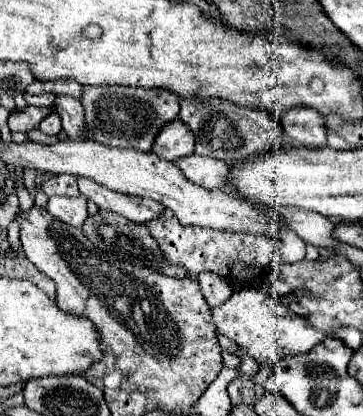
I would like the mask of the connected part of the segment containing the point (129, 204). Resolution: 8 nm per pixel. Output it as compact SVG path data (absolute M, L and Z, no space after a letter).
M79 177L77 185L79 185L81 195L95 201L99 205L99 209L115 211L133 223L147 223L147 221L159 217L159 213L163 211L163 205L155 203L153 199L133 197L133 195L127 197L123 193L109 191L107 187L103 187L91 179L85 179L85 177Z

